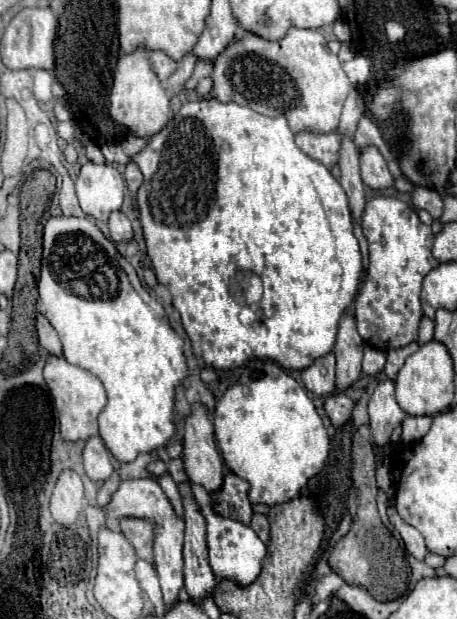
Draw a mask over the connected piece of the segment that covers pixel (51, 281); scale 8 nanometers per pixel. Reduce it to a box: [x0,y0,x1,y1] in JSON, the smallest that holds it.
[36,217,188,461]

